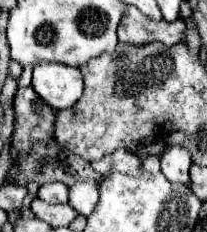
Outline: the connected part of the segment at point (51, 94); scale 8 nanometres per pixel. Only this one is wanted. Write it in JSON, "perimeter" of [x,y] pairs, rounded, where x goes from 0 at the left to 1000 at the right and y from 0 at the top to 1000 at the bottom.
{"perimeter":[[[198,272],[159,297],[159,384],[256,470],[324,470],[401,401],[401,332],[372,289]]]}

